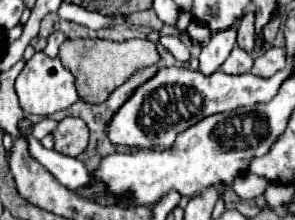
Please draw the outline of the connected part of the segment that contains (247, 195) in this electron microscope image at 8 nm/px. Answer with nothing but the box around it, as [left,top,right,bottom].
[233,173,269,199]

